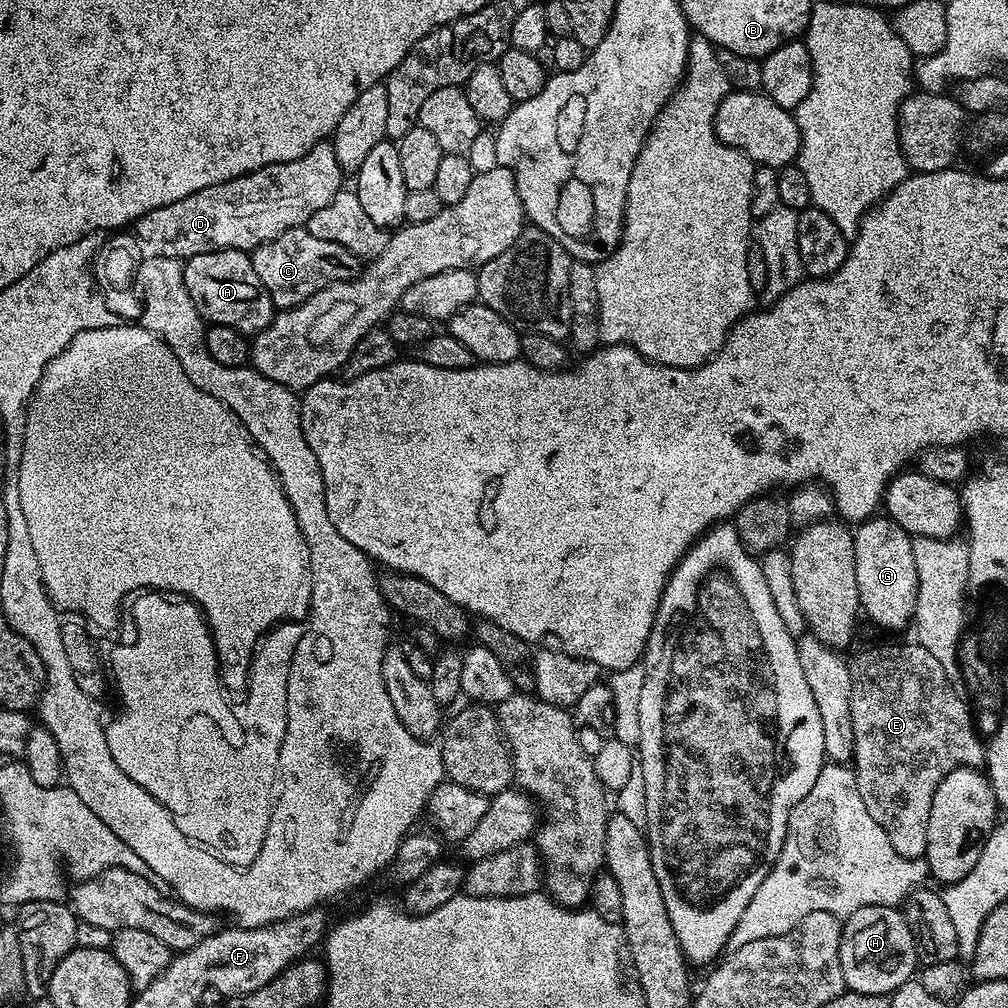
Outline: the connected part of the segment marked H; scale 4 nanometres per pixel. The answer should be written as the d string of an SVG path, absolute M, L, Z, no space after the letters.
M862 906L862 910L854 910L854 914L850 914L843 921L840 930L840 961L842 978L847 991L879 996L888 996L898 991L907 980L913 979L918 968L916 939L906 922L903 911L899 907L890 906Z

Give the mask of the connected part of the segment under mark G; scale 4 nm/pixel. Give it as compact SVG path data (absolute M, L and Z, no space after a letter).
M887 518L863 521L854 532L854 578L858 578L863 615L868 615L878 627L889 628L892 632L913 623L918 600L918 569L914 566L912 542L913 537L902 530L902 526Z

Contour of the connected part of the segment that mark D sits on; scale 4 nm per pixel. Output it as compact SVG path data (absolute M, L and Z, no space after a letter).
M330 142L316 144L306 154L302 154L302 158L294 158L294 162L267 164L258 170L246 173L244 176L239 176L233 180L227 180L226 182L218 182L218 186L206 186L206 190L198 190L198 194L190 194L190 198L182 198L178 202L170 202L170 206L162 206L158 210L154 210L136 221L134 231L140 235L136 236L138 237L139 243L142 245L143 251L147 253L149 257L166 256L168 258L183 261L189 256L197 256L199 252L213 252L219 248L236 248L239 252L251 253L252 249L257 248L260 244L278 238L278 234L282 234L291 228L307 225L310 214L314 214L314 210L322 210L322 206L326 206L326 202L330 202L330 198L334 198L334 194L341 192L343 184L340 183L342 183L343 180L346 180L346 173L338 166L338 158L334 154L334 146Z

